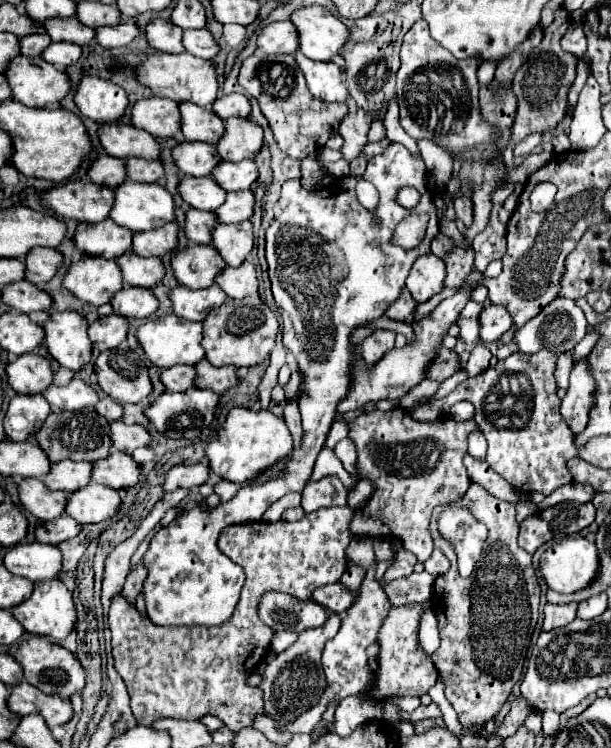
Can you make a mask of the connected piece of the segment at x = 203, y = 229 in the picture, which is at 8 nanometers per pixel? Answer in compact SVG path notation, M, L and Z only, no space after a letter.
M190 208L186 214L186 236L194 244L210 244L216 226L218 216L214 212L202 212Z

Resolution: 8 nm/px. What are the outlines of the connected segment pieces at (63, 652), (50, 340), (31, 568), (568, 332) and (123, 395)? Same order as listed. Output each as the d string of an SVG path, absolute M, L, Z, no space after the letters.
M38 636L24 640L18 648L16 660L20 662L20 666L24 668L24 678L28 684L36 686L38 690L42 690L44 694L50 696L60 696L64 700L70 700L70 696L78 694L84 690L84 668L80 664L80 660L66 648L62 648L60 644L54 644L52 640L42 640Z
M52 312L44 322L44 346L60 366L78 372L92 360L88 322L78 312Z
M16 544L4 556L4 566L14 574L30 582L52 580L62 570L62 554L56 546L50 544Z
M556 298L538 316L534 316L520 330L516 330L512 336L512 342L518 346L520 352L526 352L526 354L534 354L542 348L550 348L552 352L562 354L562 352L572 350L584 338L586 330L588 330L588 322L584 318L584 312L574 304L574 300L558 300Z
M128 346L102 352L94 364L94 370L100 388L120 404L140 404L152 394L148 368Z

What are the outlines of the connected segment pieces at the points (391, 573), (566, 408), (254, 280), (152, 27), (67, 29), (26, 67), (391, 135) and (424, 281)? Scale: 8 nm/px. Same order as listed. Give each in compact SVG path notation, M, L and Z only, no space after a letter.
M400 550L400 552L394 556L394 562L392 562L392 566L386 570L384 578L378 580L378 582L384 586L384 584L388 584L388 582L392 582L392 580L396 580L396 578L404 578L404 576L412 574L414 564L416 564L414 556L410 556L410 552Z
M586 360L578 362L570 374L570 386L562 398L560 414L574 434L580 434L588 424L588 412L592 408L594 380L586 368Z
M244 262L240 268L224 268L218 278L216 284L228 294L228 298L246 298L246 296L254 296L258 294L258 274L256 274L256 266L252 262Z
M156 20L146 26L146 38L152 48L168 54L182 54L184 44L182 44L182 28L168 20Z
M54 18L44 24L52 42L72 42L78 46L94 42L94 28L88 28L78 18Z
M18 56L18 60L14 60L14 64L10 64L8 72L4 74L10 82L12 94L16 100L20 100L24 106L30 108L54 108L60 106L60 102L66 98L66 94L70 92L70 76L56 68L54 64L48 64L44 58L26 58L26 56Z
M394 100L390 102L390 108L388 108L388 112L386 112L384 116L386 116L386 120L384 120L386 138L388 138L390 142L400 142L400 144L404 144L408 150L412 150L412 154L420 154L416 140L410 138L410 136L404 132L404 128L400 126L400 122L398 122L397 102L394 102Z
M426 254L414 262L410 276L406 278L406 288L416 302L426 302L444 290L446 266L434 254Z

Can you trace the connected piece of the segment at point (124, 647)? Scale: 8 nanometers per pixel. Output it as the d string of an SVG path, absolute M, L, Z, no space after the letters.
M322 508L318 512L306 514L296 522L248 522L248 524L232 524L220 532L220 550L242 566L246 574L244 588L240 592L240 600L234 608L234 614L220 626L158 626L152 620L144 618L140 610L126 600L122 592L112 598L108 624L112 630L112 656L118 674L122 676L130 700L132 712L138 724L152 726L152 722L160 718L178 718L178 720L200 720L206 714L220 718L232 732L240 732L246 726L254 724L256 716L266 716L262 690L252 688L248 684L248 676L268 654L274 630L266 626L258 616L260 600L266 592L282 592L302 600L310 600L312 592L320 586L334 584L346 572L346 548L354 534L350 532L350 522L354 518L354 508Z

